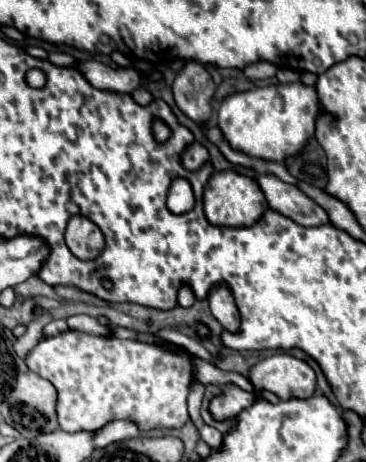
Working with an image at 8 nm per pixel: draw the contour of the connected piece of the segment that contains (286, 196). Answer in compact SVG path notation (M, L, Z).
M256 176L256 184L260 184L272 210L292 218L300 226L328 224L328 214L294 184L286 184L276 176Z

